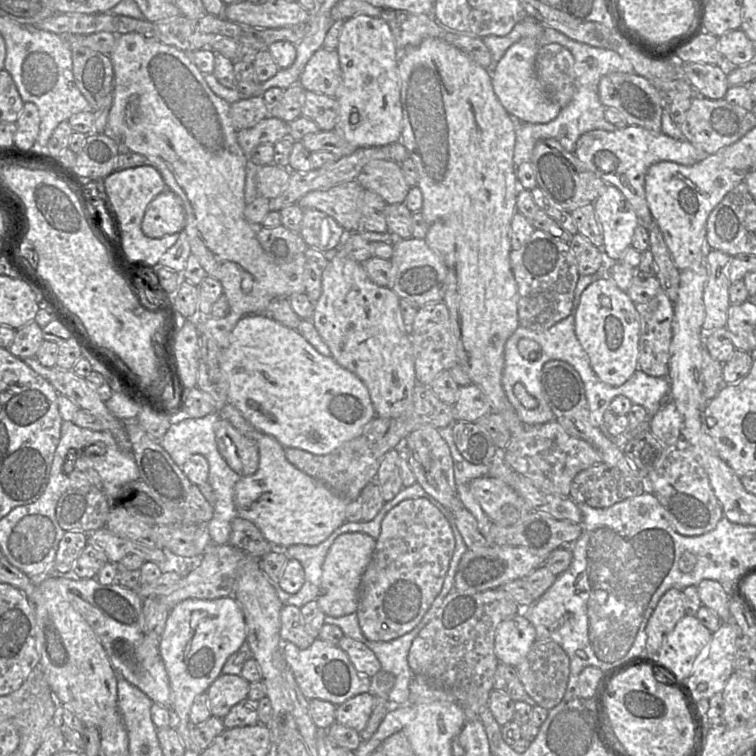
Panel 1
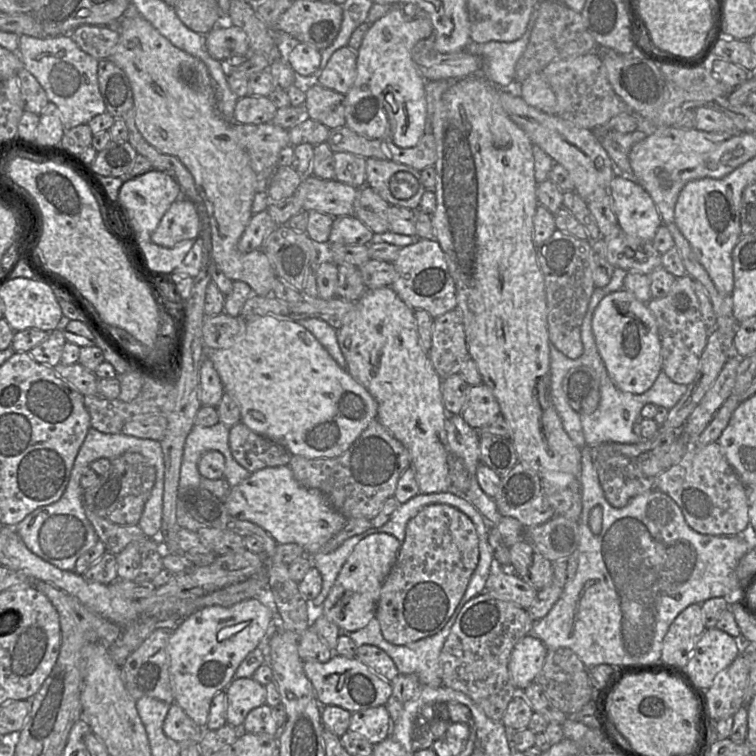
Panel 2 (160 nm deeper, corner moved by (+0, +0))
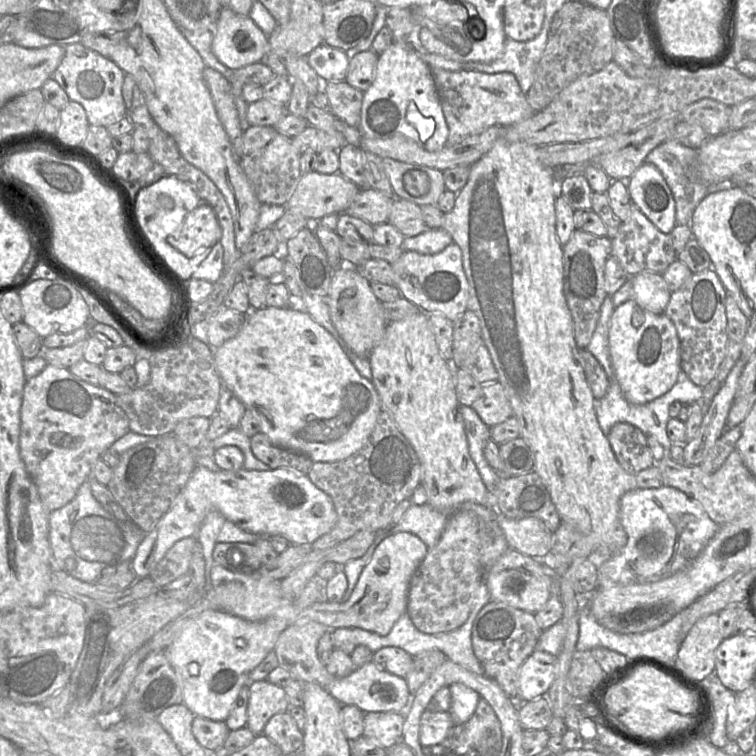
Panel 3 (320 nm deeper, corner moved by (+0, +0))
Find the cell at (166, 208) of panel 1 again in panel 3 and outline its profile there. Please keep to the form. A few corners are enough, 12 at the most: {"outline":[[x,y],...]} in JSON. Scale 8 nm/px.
{"outline":[[200,203],[166,241],[186,257],[220,238],[213,209]]}

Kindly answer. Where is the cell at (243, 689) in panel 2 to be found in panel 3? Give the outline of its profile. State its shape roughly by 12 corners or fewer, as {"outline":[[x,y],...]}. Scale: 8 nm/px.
{"outline":[[266,680],[247,686],[247,727],[263,734],[289,706],[283,688]]}

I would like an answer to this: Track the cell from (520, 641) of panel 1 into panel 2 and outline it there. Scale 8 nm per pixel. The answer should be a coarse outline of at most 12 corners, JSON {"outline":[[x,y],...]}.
{"outline":[[532,634],[513,647],[508,670],[523,691],[541,671],[548,648]]}

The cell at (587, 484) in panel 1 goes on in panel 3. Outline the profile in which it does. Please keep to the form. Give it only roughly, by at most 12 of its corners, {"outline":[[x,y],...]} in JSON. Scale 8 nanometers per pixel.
{"outline":[[625,422],[606,434],[629,474],[656,464],[648,436]]}

